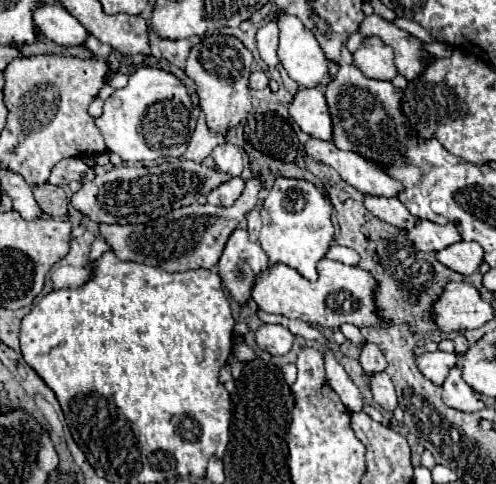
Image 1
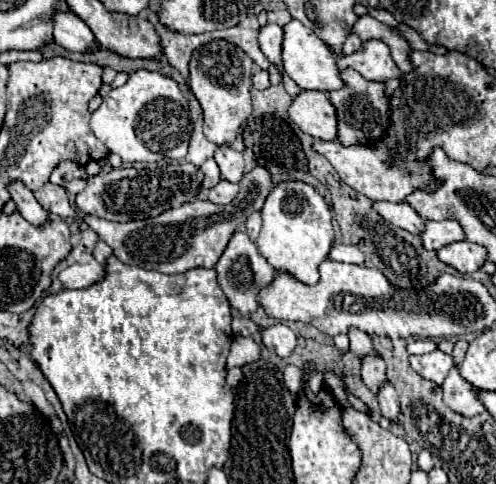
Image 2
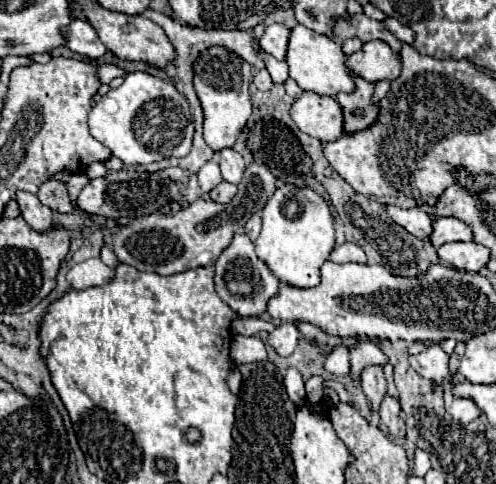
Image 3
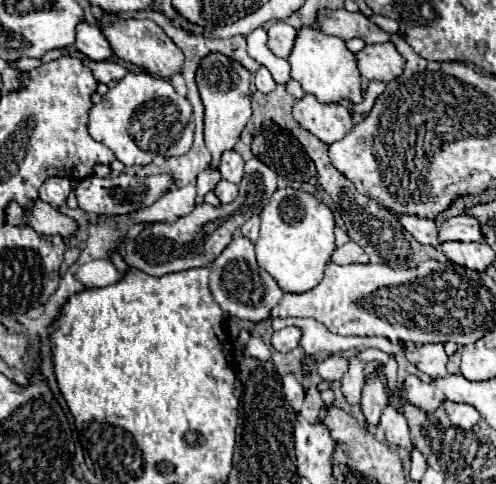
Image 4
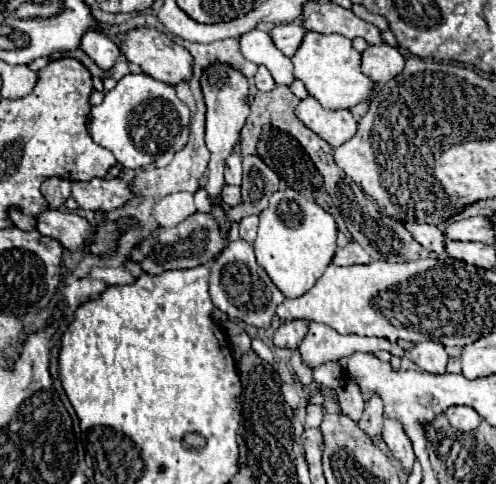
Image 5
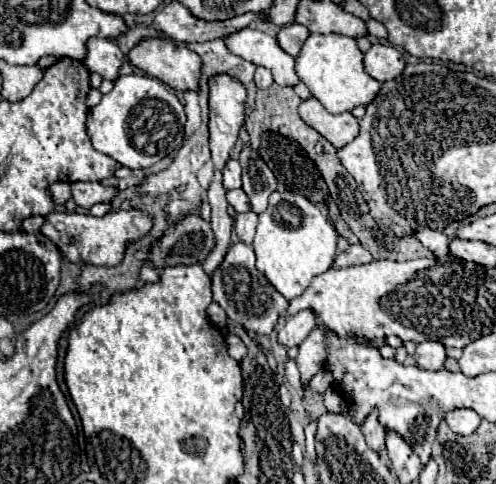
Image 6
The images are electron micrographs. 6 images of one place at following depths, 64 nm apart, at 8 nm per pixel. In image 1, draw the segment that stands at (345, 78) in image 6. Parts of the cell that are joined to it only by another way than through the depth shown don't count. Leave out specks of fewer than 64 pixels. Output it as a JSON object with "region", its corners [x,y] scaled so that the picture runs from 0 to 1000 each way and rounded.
{"region":[[[573,29],[560,41],[560,58],[565,58],[565,99],[560,99],[560,120],[569,128],[569,136],[577,140],[581,157],[609,182],[657,182],[669,161],[661,149],[665,124],[657,120],[657,112],[649,107],[637,74],[597,37],[585,29]]]}

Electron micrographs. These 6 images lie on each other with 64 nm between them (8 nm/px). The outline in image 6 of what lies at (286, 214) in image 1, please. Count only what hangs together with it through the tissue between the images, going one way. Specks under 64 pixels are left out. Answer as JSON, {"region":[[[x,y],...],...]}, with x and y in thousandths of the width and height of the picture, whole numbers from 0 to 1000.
{"region":[[[548,397],[540,430],[524,442],[524,459],[512,488],[516,554],[540,574],[540,583],[577,616],[605,612],[625,579],[653,566],[677,533],[681,483],[649,434],[593,397]]]}

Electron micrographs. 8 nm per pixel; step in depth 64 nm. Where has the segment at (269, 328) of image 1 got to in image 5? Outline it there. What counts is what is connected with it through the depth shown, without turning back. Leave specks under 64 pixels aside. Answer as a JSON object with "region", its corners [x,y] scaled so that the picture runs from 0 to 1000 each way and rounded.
{"region":[[[585,661],[556,682],[552,711],[565,719],[601,719],[621,686],[621,661]]]}

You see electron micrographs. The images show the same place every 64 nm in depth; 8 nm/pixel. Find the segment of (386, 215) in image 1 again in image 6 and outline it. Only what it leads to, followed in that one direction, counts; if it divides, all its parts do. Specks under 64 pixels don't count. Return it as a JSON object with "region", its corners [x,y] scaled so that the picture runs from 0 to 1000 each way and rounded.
{"region":[[[855,471],[847,479],[839,479],[839,492],[863,512],[875,521],[879,533],[895,533],[903,529],[907,512],[903,512],[903,488],[895,488],[891,479],[879,479],[879,475],[867,475],[867,471]]]}

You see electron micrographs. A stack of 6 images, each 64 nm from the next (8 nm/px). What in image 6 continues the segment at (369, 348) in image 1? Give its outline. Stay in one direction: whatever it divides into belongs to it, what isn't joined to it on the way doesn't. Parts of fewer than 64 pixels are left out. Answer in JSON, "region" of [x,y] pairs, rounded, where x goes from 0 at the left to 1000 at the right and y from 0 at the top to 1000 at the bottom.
{"region":[[[742,860],[742,868],[730,876],[730,897],[738,905],[738,917],[758,930],[770,934],[778,930],[778,913],[774,913],[774,884],[766,884],[762,876],[762,860]]]}

